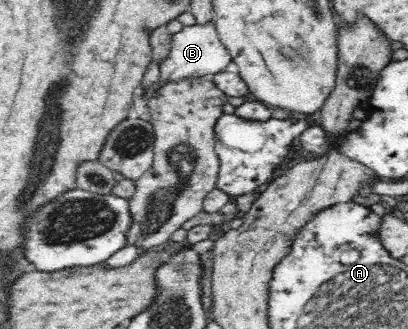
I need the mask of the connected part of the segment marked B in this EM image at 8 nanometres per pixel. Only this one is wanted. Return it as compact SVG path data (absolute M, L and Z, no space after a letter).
M214 22L207 25L185 26L181 31L172 35L171 48L167 56L159 64L159 81L153 85L151 91L145 91L147 96L155 96L169 81L181 81L185 79L195 79L197 76L212 77L221 73L232 59L226 47L219 39Z

